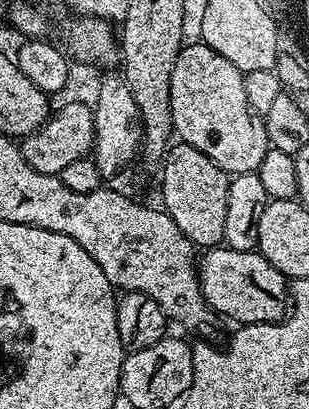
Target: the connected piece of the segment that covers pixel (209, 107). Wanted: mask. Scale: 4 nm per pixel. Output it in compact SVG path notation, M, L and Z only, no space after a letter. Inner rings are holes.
M203 42L197 44L186 43L182 47L181 52L175 58L175 66L171 70L171 118L173 119L173 131L183 143L190 144L195 150L202 151L207 158L218 164L228 174L236 174L239 172L256 172L257 168L263 162L263 158L267 154L270 142L267 138L267 130L265 129L265 121L255 110L251 110L251 102L247 102L247 93L243 90L243 82L245 81L245 73L239 71L231 62L227 62L227 58L223 58L223 54L219 54L215 50L211 50Z

